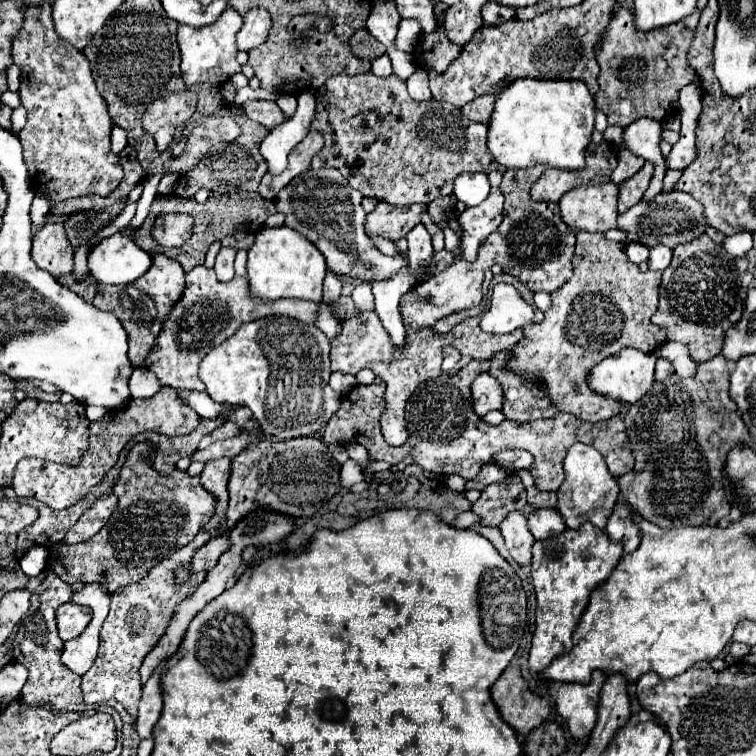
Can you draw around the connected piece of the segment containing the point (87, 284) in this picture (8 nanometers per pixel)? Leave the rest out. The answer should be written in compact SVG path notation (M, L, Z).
M73 273L71 275L67 275L67 277L59 277L59 283L61 285L67 285L71 291L75 291L79 297L83 297L85 301L93 301L93 297L95 297L95 293L97 293L97 281L93 279L93 277L89 277L87 275L87 279L83 281L83 283L75 283L75 279L73 279Z

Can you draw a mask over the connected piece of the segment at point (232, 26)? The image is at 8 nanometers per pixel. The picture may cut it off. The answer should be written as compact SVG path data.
M227 7L221 17L201 29L193 29L189 25L179 25L177 31L177 43L181 51L181 77L187 85L195 83L213 83L221 85L227 79L231 79L235 73L241 71L241 65L235 61L237 55L237 45L235 45L235 35L241 29L241 17L235 9Z

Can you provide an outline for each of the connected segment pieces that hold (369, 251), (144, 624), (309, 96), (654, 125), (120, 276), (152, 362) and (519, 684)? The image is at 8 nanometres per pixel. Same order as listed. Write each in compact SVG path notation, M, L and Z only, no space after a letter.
M307 169L279 193L275 205L277 211L285 213L285 225L305 235L323 253L331 273L369 283L385 281L409 263L401 257L385 257L379 249L375 249L375 245L371 245L369 235L363 231L365 211L361 207L361 199L363 195L351 189L347 179L337 169Z
M197 533L197 537L183 549L179 549L171 559L161 561L157 567L151 569L147 577L137 583L131 583L111 595L111 611L103 621L99 633L99 653L93 667L83 675L81 689L85 695L85 703L97 705L105 701L119 701L133 717L137 717L137 705L141 699L141 681L139 681L139 667L145 655L157 645L159 637L165 633L169 619L173 617L175 605L189 597L199 583L205 580L206 572L191 573L191 579L185 583L175 581L175 571L183 566L189 568L189 561L199 549L211 539L211 533Z
M311 91L302 92L297 97L295 115L269 131L261 143L261 155L267 161L267 173L277 175L287 167L289 151L307 137L311 121L315 117L315 97Z
M637 119L631 125L625 127L623 133L623 141L625 141L625 149L633 151L635 155L641 155L643 159L651 161L655 165L655 175L649 183L649 189L645 191L643 199L651 199L655 197L655 193L663 191L663 177L665 177L665 157L661 155L659 149L659 141L661 141L661 121L657 119Z
M119 231L89 251L89 271L101 285L127 285L151 267L151 255Z
M197 265L185 277L187 285L181 299L175 303L171 313L163 321L163 329L157 337L157 345L153 345L145 367L157 375L163 385L177 389L195 389L205 391L201 379L197 377L197 367L201 359L227 337L231 337L243 323L255 321L267 315L287 315L305 323L313 323L317 303L311 301L259 301L251 297L247 277L233 277L223 283L215 277L213 269L205 265Z
M517 663L509 665L501 673L497 683L491 687L491 699L495 701L501 719L519 735L527 735L531 729L539 727L551 711L547 699L529 691Z

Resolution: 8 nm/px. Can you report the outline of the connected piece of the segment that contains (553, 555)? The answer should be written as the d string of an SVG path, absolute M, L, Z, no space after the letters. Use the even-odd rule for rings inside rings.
M583 523L579 529L565 529L547 541L535 541L531 577L537 593L537 627L529 651L529 669L539 673L555 657L571 651L571 633L589 605L591 591L603 583L623 557L623 543L611 541L605 531Z

